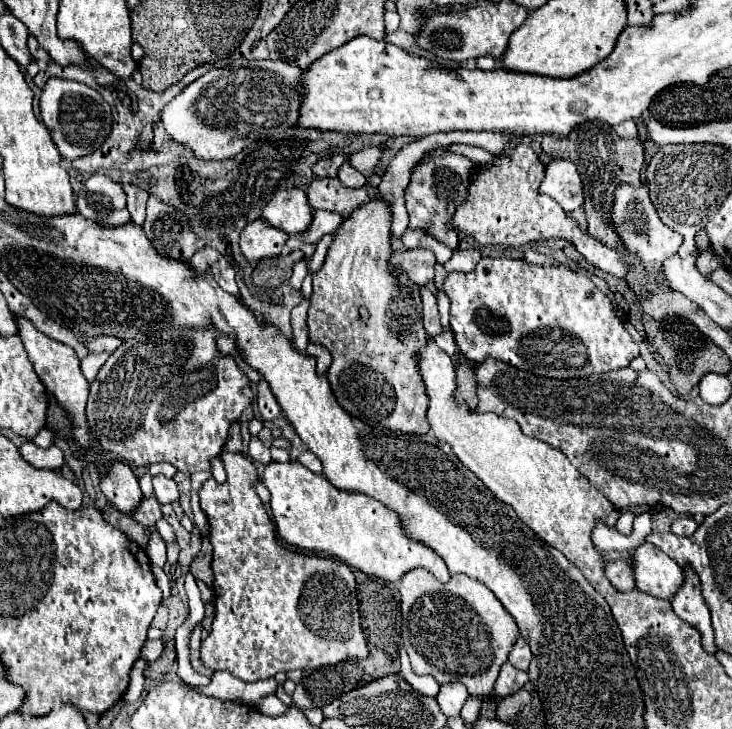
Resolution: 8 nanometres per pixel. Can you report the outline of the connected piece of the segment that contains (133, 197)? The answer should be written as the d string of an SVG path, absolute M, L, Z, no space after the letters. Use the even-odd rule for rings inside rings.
M122 185L126 195L128 195L128 211L132 215L132 221L136 225L144 225L146 219L146 201L148 201L148 193L136 185Z

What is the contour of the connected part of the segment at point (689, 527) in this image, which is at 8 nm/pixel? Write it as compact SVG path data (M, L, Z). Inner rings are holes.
M684 515L684 517L678 517L678 519L672 521L670 531L672 531L674 535L686 535L686 537L688 537L688 535L694 535L696 527L698 527L698 523L696 523L692 517Z

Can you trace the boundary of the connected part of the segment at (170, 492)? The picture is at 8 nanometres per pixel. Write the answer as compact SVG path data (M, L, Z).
M158 475L158 477L152 479L152 485L154 485L154 497L160 505L174 503L178 499L178 487L176 487L174 479Z

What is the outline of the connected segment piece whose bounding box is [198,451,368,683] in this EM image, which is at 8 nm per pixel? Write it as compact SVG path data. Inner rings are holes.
M222 453L228 481L206 481L200 495L200 507L208 517L210 543L214 547L212 571L214 571L214 605L216 615L212 631L200 645L200 661L212 671L230 671L234 677L254 683L270 679L278 671L304 669L314 671L322 667L334 667L346 659L368 657L368 645L360 631L360 607L356 599L356 579L352 569L340 559L302 555L284 549L274 537L272 521L254 493L252 483L258 481L256 467L244 453Z

